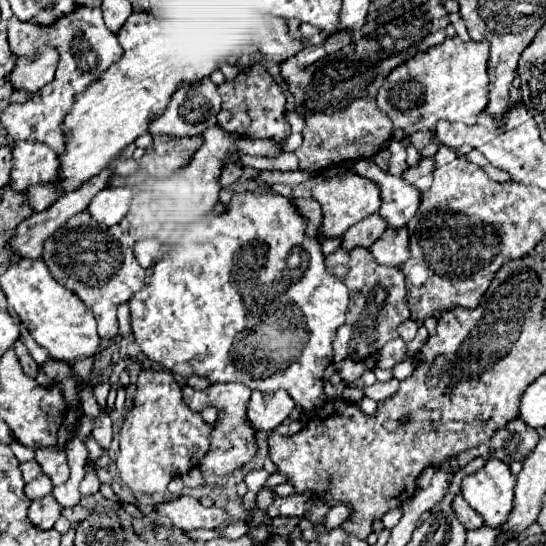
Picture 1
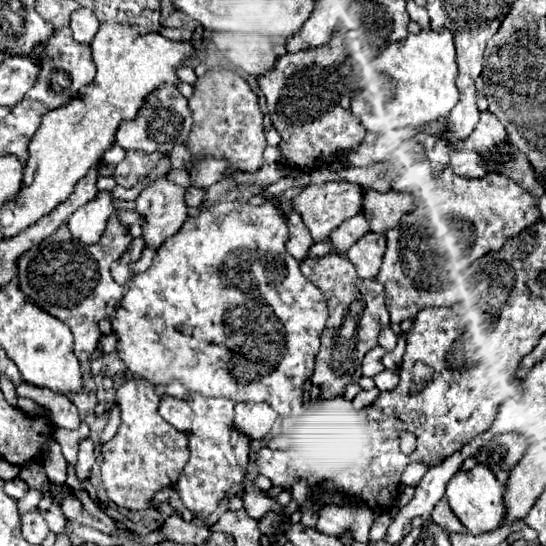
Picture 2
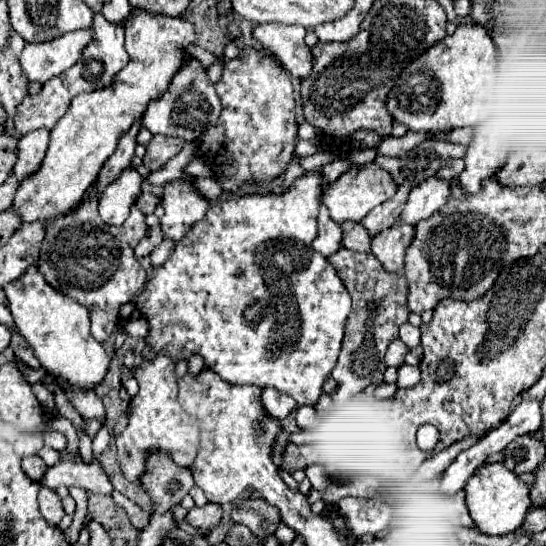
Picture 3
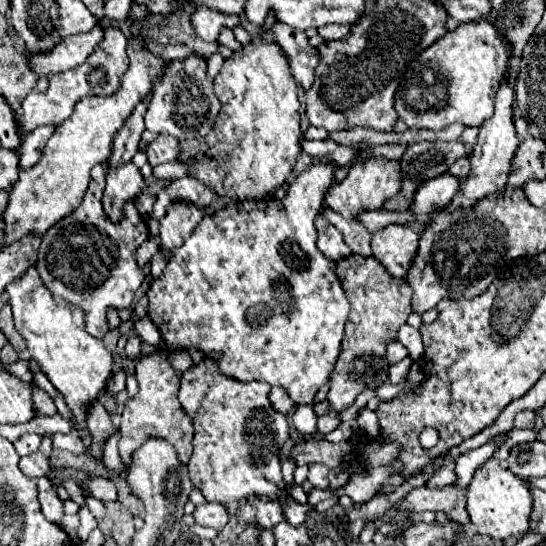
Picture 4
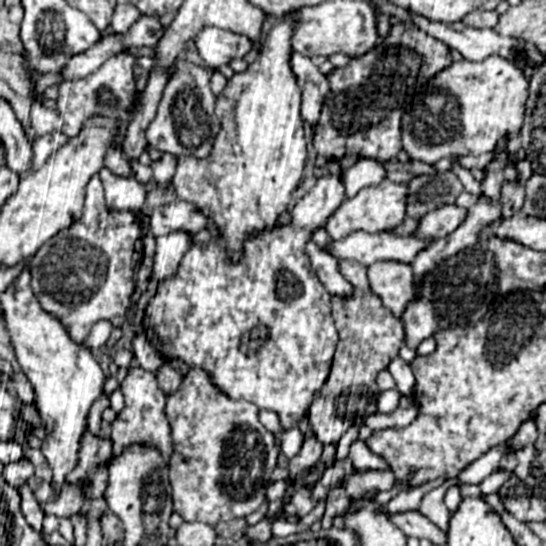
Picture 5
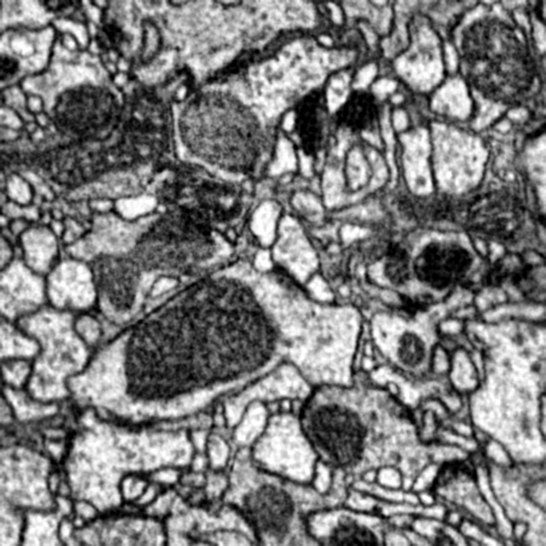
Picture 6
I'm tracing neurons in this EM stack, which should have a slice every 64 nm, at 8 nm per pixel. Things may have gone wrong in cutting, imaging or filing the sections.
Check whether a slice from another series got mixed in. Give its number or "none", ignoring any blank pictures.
6

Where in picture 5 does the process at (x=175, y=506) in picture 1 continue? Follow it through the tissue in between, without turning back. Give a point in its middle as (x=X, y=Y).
(x=191, y=535)

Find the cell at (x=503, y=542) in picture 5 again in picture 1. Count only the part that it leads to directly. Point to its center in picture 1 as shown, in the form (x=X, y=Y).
(x=490, y=491)

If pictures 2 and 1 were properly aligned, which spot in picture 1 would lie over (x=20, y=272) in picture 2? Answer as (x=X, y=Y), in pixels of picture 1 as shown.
(x=43, y=252)

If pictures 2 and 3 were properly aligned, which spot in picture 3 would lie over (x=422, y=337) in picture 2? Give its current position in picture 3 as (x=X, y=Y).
(x=443, y=331)

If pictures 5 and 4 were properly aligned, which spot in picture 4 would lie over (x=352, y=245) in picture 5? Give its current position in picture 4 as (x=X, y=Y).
(x=356, y=218)

